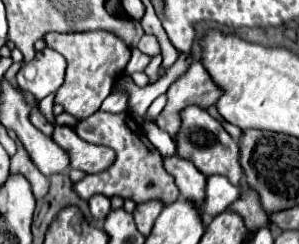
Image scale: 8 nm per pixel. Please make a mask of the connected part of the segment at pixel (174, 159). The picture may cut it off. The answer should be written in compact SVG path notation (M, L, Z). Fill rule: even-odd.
M180 155L164 157L164 169L174 177L182 197L188 197L198 205L202 205L206 177L202 177L202 173L192 165L192 161L182 159Z

